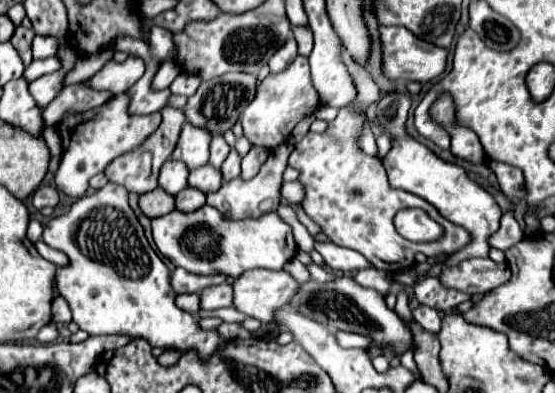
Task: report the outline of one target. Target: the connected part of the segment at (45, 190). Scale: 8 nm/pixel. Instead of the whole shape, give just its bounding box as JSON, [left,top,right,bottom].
[33,186,59,210]

